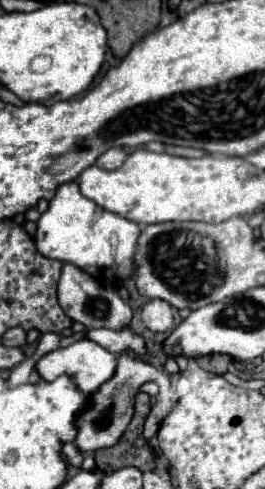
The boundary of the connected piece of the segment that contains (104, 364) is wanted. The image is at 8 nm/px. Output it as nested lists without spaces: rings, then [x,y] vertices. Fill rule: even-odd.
[[[78,339],[68,347],[60,347],[60,349],[46,353],[42,359],[38,359],[36,369],[44,381],[54,381],[60,375],[70,375],[76,381],[76,385],[80,387],[80,391],[94,393],[96,389],[100,389],[100,385],[104,385],[108,379],[112,379],[112,375],[116,371],[116,361],[118,359],[114,353],[106,351],[104,347],[96,345],[94,341]]]

